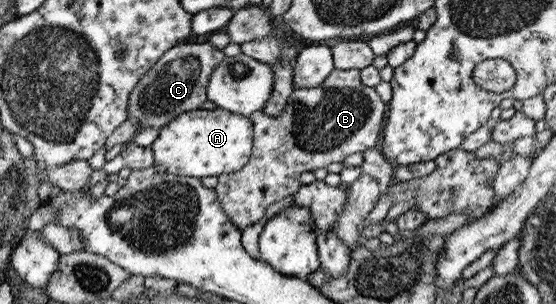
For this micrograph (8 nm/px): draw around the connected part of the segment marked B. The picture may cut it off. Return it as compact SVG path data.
M335 69L327 75L327 77L313 89L294 89L288 97L286 106L284 110L277 116L265 115L262 110L254 111L248 116L252 125L252 148L250 151L249 159L245 165L242 165L237 171L232 171L227 175L221 174L217 176L217 184L212 188L216 193L216 198L218 199L219 205L225 213L226 217L231 220L231 223L239 230L245 229L248 225L255 223L261 219L264 215L265 207L279 201L287 195L292 195L298 190L300 183L298 182L298 177L303 171L313 171L318 167L324 167L329 165L329 163L342 163L343 158L351 153L359 153L365 151L367 148L373 148L375 141L379 139L379 131L381 131L381 123L383 123L383 115L385 115L385 102L381 101L374 87L364 86L360 82L360 70L347 70L347 69Z

